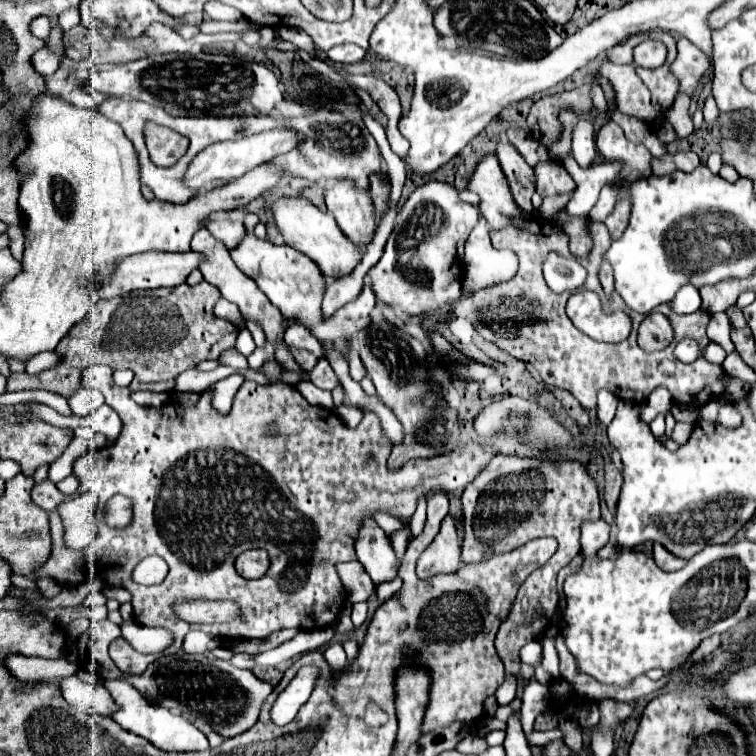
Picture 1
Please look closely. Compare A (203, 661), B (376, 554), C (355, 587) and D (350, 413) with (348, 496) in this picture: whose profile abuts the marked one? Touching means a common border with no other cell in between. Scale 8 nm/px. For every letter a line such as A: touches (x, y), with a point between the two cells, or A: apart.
A: touches (172, 654)
B: touches (357, 537)
C: touches (340, 576)
D: touches (345, 423)

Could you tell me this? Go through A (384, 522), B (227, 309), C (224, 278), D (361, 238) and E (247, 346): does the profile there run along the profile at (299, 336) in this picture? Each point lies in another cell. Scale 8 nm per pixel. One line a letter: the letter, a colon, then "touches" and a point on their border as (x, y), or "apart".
A: apart
B: apart
C: touches (285, 339)
D: apart
E: apart

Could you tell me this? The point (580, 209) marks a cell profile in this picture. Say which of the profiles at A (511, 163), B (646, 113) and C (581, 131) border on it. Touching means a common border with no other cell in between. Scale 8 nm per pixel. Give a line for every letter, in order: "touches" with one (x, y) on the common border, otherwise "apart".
A: apart
B: apart
C: touches (578, 164)

